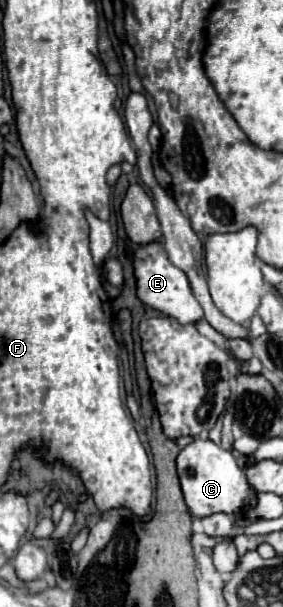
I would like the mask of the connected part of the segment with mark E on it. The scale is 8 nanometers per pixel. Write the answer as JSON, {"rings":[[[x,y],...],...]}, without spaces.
{"rings":[[[159,241],[139,245],[133,251],[133,269],[135,269],[135,279],[137,279],[137,297],[145,305],[161,311],[163,315],[175,317],[179,323],[195,323],[195,321],[203,319],[203,309],[197,303],[197,299],[193,297],[185,273],[181,269],[177,269],[175,265],[171,265],[171,261],[167,259],[167,253]]]}

